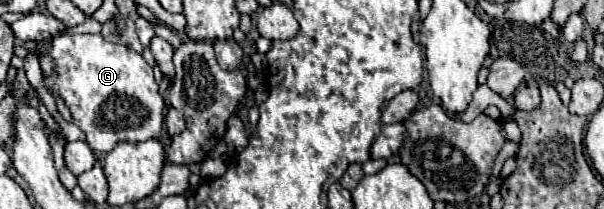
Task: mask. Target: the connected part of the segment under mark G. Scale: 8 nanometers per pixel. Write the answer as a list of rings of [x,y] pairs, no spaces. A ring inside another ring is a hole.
[[[62,34],[46,44],[40,54],[54,56],[58,76],[46,78],[44,82],[52,94],[58,92],[64,98],[74,116],[74,122],[86,134],[88,144],[96,146],[96,152],[110,152],[118,142],[142,142],[160,136],[166,106],[158,94],[158,84],[154,80],[152,68],[140,54],[130,52],[122,44],[110,44],[100,34]]]

